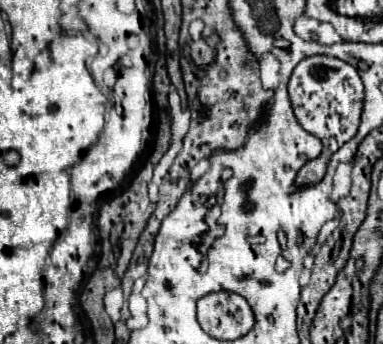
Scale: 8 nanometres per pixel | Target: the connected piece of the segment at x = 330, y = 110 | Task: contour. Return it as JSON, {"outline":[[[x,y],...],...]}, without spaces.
{"outline":[[[309,56],[301,60],[289,78],[289,98],[297,122],[323,142],[323,152],[337,152],[357,134],[363,112],[363,82],[347,62],[333,56]]]}

